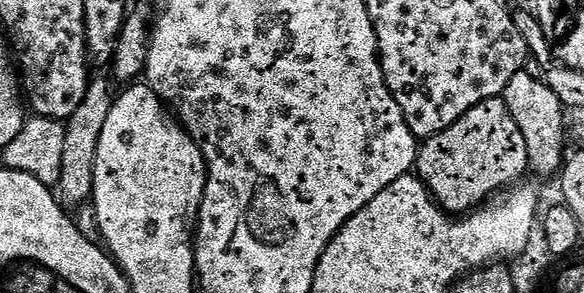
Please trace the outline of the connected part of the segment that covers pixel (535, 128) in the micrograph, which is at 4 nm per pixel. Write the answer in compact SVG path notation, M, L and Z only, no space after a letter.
M525 70L514 76L512 82L504 92L503 99L507 104L510 116L517 122L518 129L521 130L521 134L525 137L527 163L530 171L541 176L551 176L554 173L556 175L562 169L565 162L563 150L565 148L565 120L567 124L567 118L564 106L560 102L560 99L553 94L551 88L548 87L542 79L537 80Z

